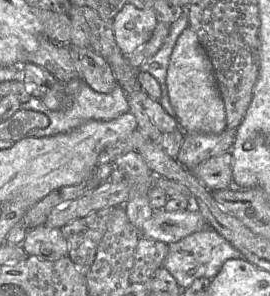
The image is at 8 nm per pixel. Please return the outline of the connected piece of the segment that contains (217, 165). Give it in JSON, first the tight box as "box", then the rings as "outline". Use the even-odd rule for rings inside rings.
{"box":[191,151,233,191],"outline":[[[231,151],[213,156],[191,170],[191,172],[208,188],[216,191],[231,187],[233,173],[233,156]]]}

